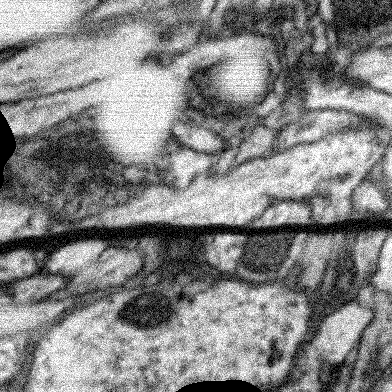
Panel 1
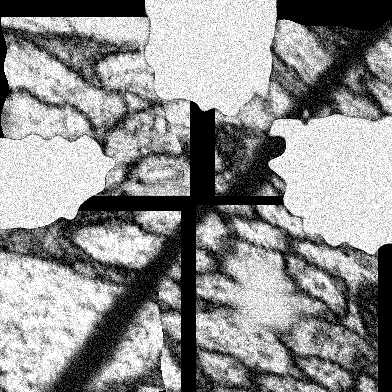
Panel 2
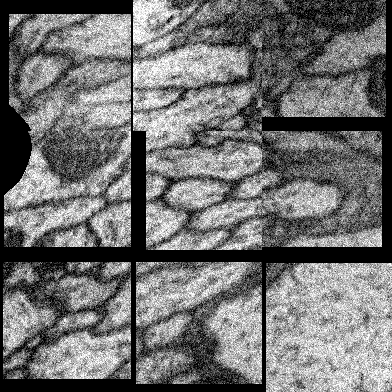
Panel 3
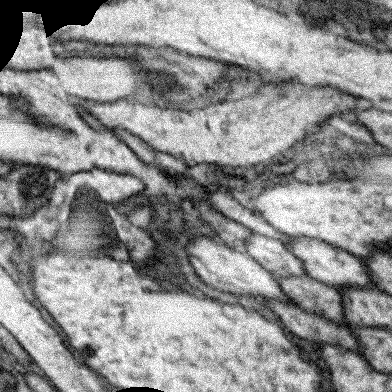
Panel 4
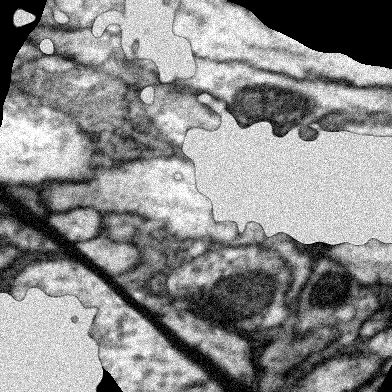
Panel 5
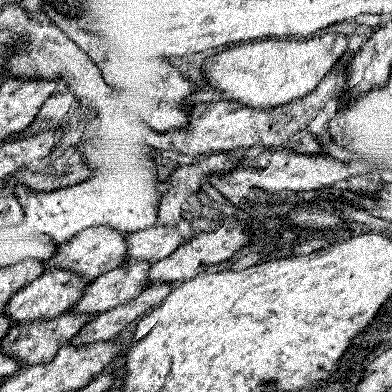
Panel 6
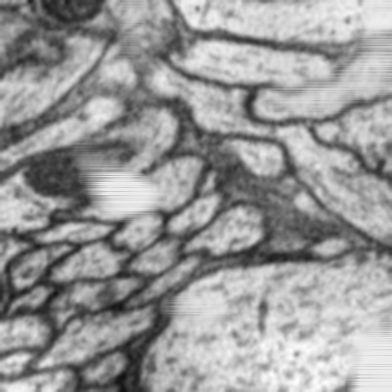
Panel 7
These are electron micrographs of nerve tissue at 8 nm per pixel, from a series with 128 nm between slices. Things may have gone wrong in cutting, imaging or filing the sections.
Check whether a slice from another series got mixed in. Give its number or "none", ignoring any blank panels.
none

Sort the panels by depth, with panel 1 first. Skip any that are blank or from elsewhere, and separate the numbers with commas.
1, 5, 4, 6, 7, 2, 3

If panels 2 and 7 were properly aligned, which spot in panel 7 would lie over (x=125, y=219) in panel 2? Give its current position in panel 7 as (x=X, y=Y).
(x=260, y=197)

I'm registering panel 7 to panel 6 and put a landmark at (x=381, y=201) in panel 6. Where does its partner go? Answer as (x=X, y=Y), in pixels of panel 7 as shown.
(x=368, y=214)

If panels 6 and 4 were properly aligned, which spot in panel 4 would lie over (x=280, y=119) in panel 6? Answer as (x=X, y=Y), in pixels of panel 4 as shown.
(x=107, y=118)

